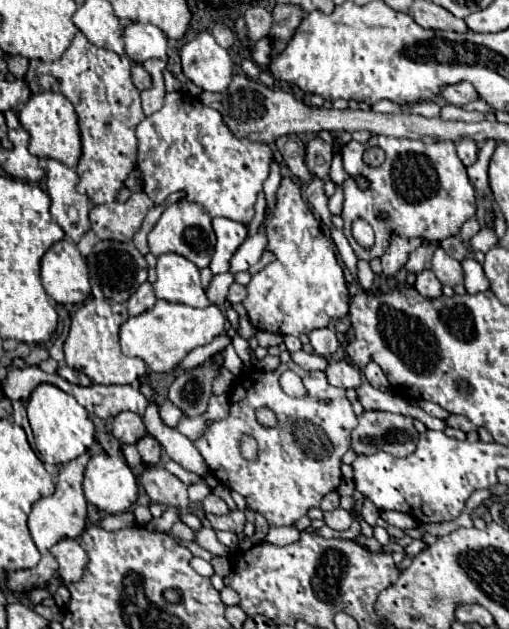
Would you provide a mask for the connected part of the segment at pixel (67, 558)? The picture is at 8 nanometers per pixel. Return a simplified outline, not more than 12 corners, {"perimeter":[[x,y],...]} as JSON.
{"perimeter":[[61,539],[51,553],[65,583],[81,579],[87,553],[77,539]]}

